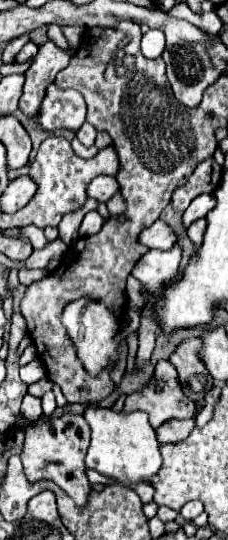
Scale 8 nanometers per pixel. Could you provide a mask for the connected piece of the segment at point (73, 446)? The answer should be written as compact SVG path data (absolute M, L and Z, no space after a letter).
M63 414L61 418L53 418L51 422L35 422L29 428L25 428L25 444L21 450L21 462L25 468L25 476L29 482L37 482L37 480L53 480L55 484L59 484L79 506L85 506L87 496L89 496L89 480L85 476L85 452L89 448L89 424L85 422L83 416L75 416L75 414Z

